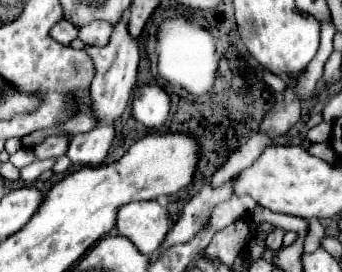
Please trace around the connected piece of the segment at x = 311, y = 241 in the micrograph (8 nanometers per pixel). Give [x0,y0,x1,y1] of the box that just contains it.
[305,219,325,251]

